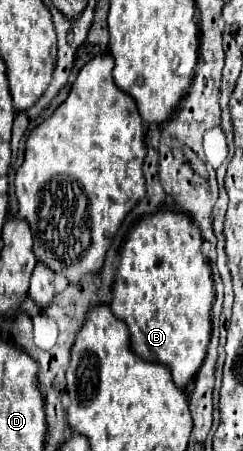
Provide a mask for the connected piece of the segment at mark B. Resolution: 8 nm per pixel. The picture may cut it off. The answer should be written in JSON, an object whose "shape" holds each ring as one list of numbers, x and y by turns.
{"shape":[[158,211,154,215,146,215,140,223,132,229,128,241,120,253,120,267,112,287,112,313,128,325,132,351,140,355,144,361,160,363,170,369,174,385,184,389,198,373,204,357,206,347,212,333,212,301,214,301,214,281,210,275,210,265,202,257,200,251,202,235,194,221,178,211]]}

